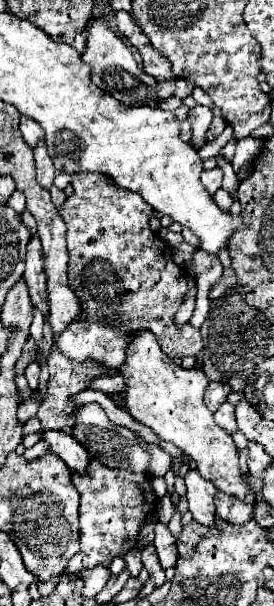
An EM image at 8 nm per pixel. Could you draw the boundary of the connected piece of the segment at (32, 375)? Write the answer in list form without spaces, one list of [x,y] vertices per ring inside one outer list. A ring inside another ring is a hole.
[[[32,361],[28,367],[26,367],[26,379],[28,379],[28,387],[32,389],[32,391],[36,391],[36,387],[38,387],[38,373],[40,373],[40,365],[38,365],[38,361]]]

